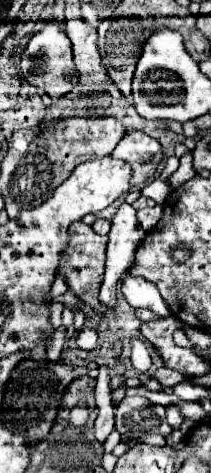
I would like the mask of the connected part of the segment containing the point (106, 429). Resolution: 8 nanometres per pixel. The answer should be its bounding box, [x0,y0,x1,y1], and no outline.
[94,366,114,444]

